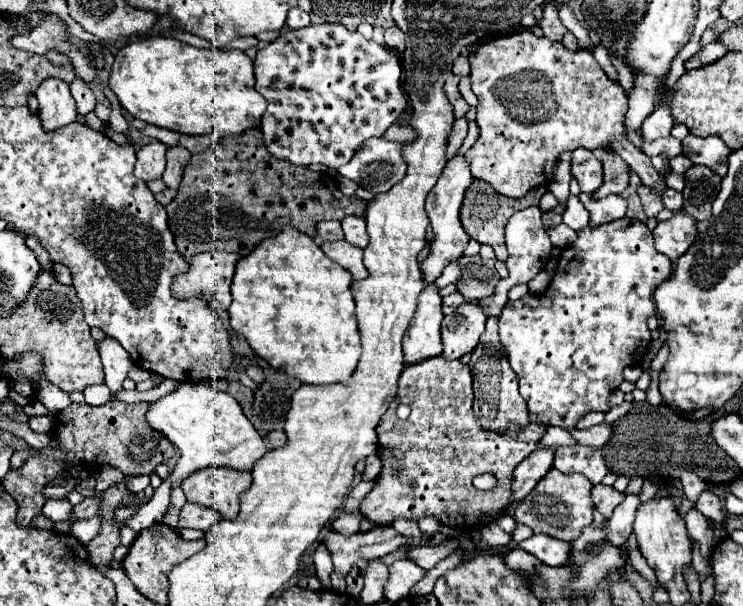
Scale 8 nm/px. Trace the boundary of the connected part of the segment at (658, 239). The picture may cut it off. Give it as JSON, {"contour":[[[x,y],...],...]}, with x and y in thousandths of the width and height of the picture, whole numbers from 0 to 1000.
{"contour":[[[908,353],[906,360],[887,366],[879,380],[882,409],[895,419],[903,432],[911,432],[917,419],[933,403],[938,380],[935,380],[935,360],[925,353]]]}

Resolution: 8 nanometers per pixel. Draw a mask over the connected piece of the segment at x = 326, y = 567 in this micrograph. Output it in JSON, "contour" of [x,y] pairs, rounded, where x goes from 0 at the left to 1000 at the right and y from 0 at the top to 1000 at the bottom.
{"contour":[[[432,898],[427,904],[435,904],[435,914],[427,917],[427,954],[432,960],[432,970],[435,974],[443,974],[445,970],[445,960],[443,960],[443,947],[448,944],[448,927],[445,927],[445,914],[440,911],[440,904]]]}

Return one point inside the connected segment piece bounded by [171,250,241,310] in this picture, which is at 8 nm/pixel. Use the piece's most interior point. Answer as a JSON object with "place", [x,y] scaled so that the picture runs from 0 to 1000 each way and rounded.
{"place":[283,452]}

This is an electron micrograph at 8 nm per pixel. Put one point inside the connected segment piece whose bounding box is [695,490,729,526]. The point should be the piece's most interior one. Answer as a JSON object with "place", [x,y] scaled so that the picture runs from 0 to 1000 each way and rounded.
{"place":[953,830]}

